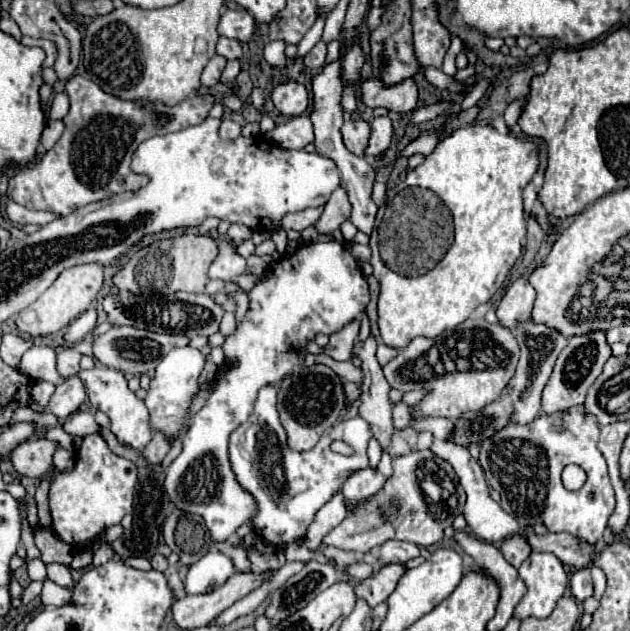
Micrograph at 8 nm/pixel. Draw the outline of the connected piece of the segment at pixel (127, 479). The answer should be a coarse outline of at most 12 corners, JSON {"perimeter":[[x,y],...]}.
{"perimeter":[[101,434],[51,482],[53,532],[75,550],[133,510],[137,468]]}

